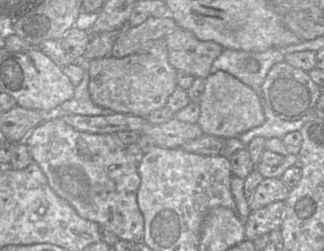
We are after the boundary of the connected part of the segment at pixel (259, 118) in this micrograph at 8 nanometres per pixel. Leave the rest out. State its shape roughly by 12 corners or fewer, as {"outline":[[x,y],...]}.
{"outline":[[228,72],[205,79],[198,124],[234,138],[265,121],[256,92]]}

